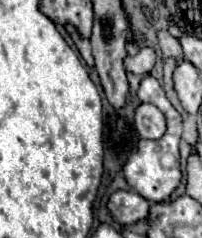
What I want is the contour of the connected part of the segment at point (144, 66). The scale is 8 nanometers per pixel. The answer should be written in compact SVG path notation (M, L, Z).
M141 48L135 56L127 56L125 58L125 70L131 74L147 74L155 64L155 52L151 48Z

